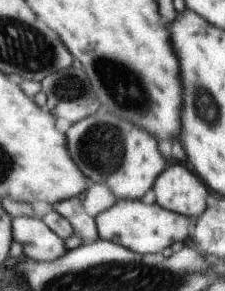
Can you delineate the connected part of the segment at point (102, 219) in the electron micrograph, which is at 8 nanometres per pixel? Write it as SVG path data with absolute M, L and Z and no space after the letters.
M117 199L112 208L95 216L95 223L100 239L125 245L132 252L142 255L161 253L176 242L184 242L190 234L188 216L162 208L158 203L146 206L140 200Z

